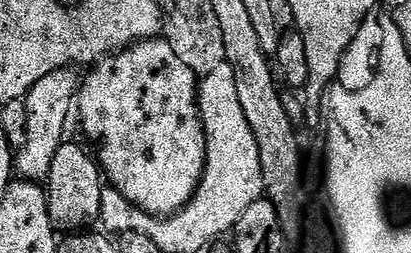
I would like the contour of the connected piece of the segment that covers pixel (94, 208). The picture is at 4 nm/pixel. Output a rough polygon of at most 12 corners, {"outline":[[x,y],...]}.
{"outline":[[61,144],[46,178],[53,228],[73,233],[100,218],[97,160]]}

